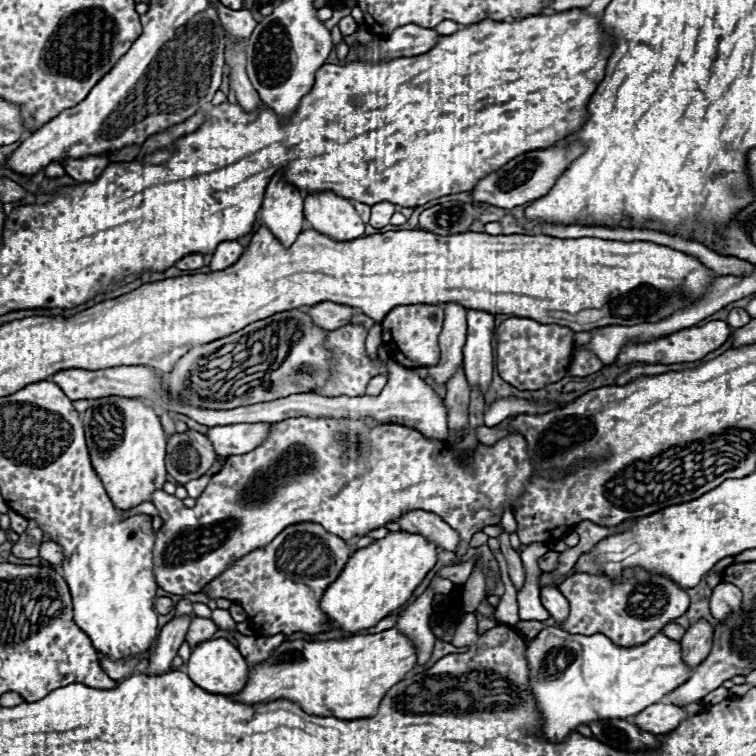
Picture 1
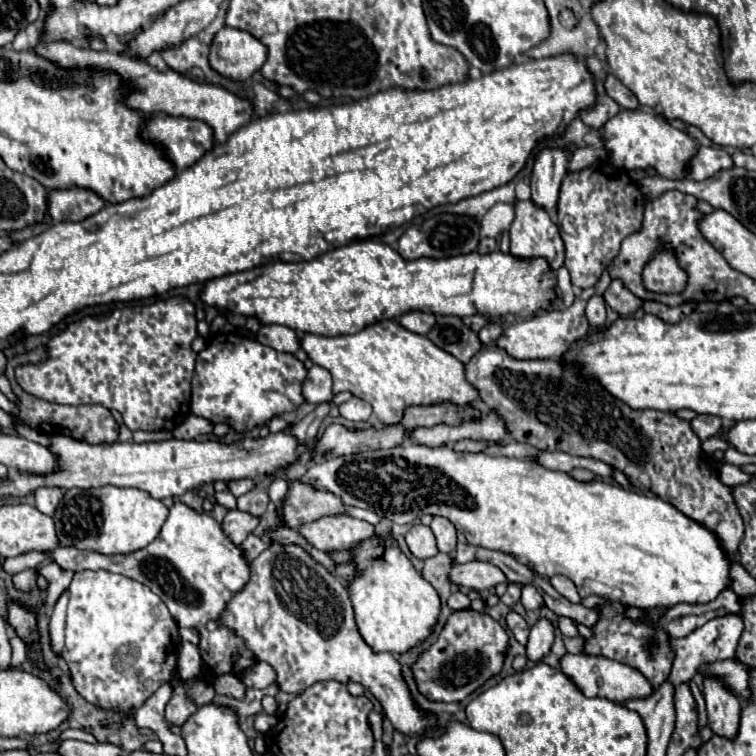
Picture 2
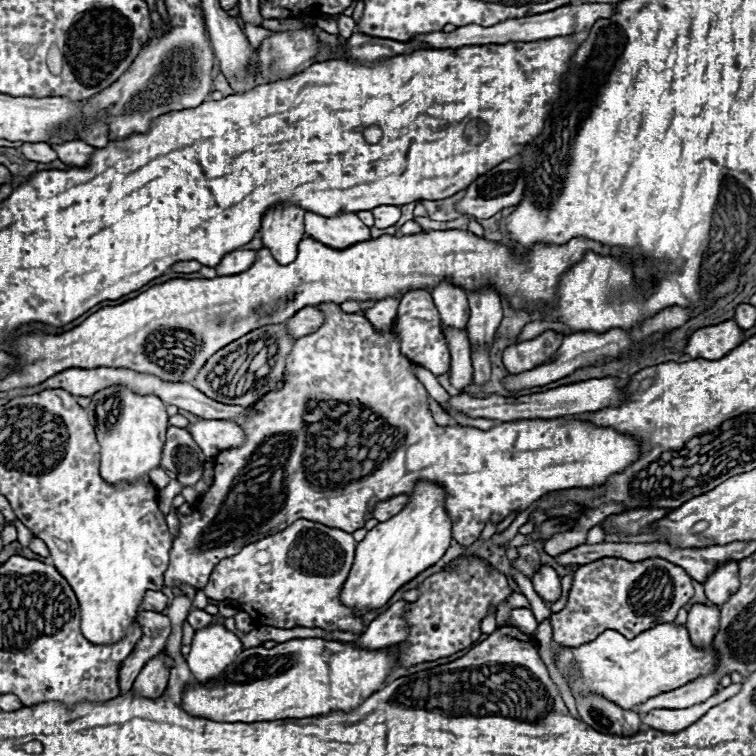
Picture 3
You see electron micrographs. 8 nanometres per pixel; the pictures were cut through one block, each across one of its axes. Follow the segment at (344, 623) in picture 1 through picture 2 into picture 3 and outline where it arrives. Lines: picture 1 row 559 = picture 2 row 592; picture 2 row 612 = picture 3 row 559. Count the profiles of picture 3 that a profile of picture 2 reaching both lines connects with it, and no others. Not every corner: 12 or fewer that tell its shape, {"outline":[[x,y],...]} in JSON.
{"outline":[[420,480],[356,546],[340,594],[380,608],[444,556],[448,492]]}

